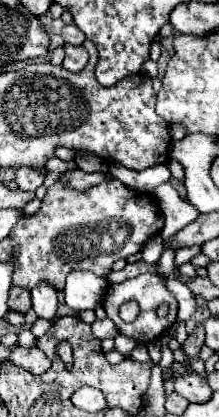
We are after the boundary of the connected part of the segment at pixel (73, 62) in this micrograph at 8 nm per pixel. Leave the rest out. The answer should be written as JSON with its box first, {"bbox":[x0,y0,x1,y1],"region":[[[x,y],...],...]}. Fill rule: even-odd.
{"bbox":[62,45,88,73],"region":[[[64,45],[64,51],[66,51],[66,57],[62,61],[62,67],[72,71],[72,73],[78,73],[84,69],[86,61],[88,61],[88,53],[84,47],[76,47],[76,45]]]}

